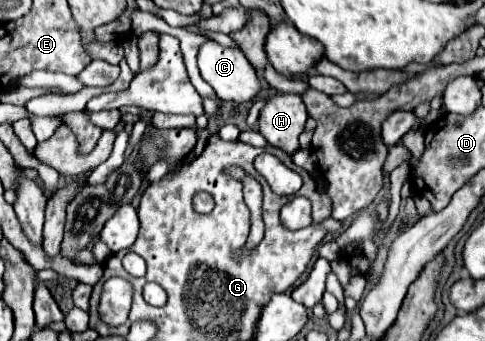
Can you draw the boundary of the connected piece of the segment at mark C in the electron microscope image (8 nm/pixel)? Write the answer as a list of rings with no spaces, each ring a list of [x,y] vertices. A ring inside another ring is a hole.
[[[205,41],[199,47],[197,59],[199,59],[201,77],[215,89],[221,101],[243,103],[243,101],[253,99],[259,93],[259,79],[255,75],[255,69],[249,65],[247,57],[237,47],[223,47],[217,41]]]

